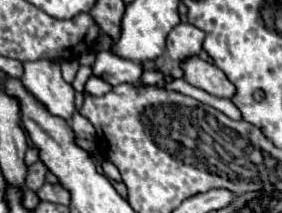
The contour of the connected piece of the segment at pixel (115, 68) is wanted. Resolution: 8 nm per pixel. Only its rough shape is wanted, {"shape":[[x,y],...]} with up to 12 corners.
{"shape":[[107,50],[97,52],[93,74],[111,86],[139,84],[143,66]]}

